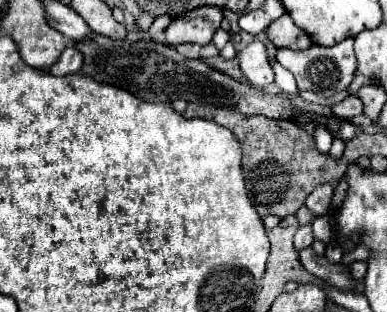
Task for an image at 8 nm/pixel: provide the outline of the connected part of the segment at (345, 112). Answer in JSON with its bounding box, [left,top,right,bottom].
[331,95,363,119]

